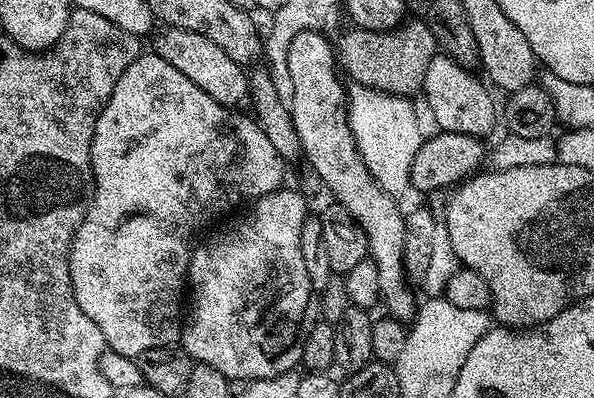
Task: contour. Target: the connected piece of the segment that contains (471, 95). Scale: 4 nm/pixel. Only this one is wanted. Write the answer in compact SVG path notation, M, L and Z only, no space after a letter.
M436 55L432 63L428 63L420 93L426 96L426 105L439 130L446 125L466 125L466 131L459 131L460 135L481 138L485 138L486 133L495 132L496 126L490 121L490 109L496 104L495 98L490 97L487 82L474 72L473 68L461 65L455 57L445 55Z

